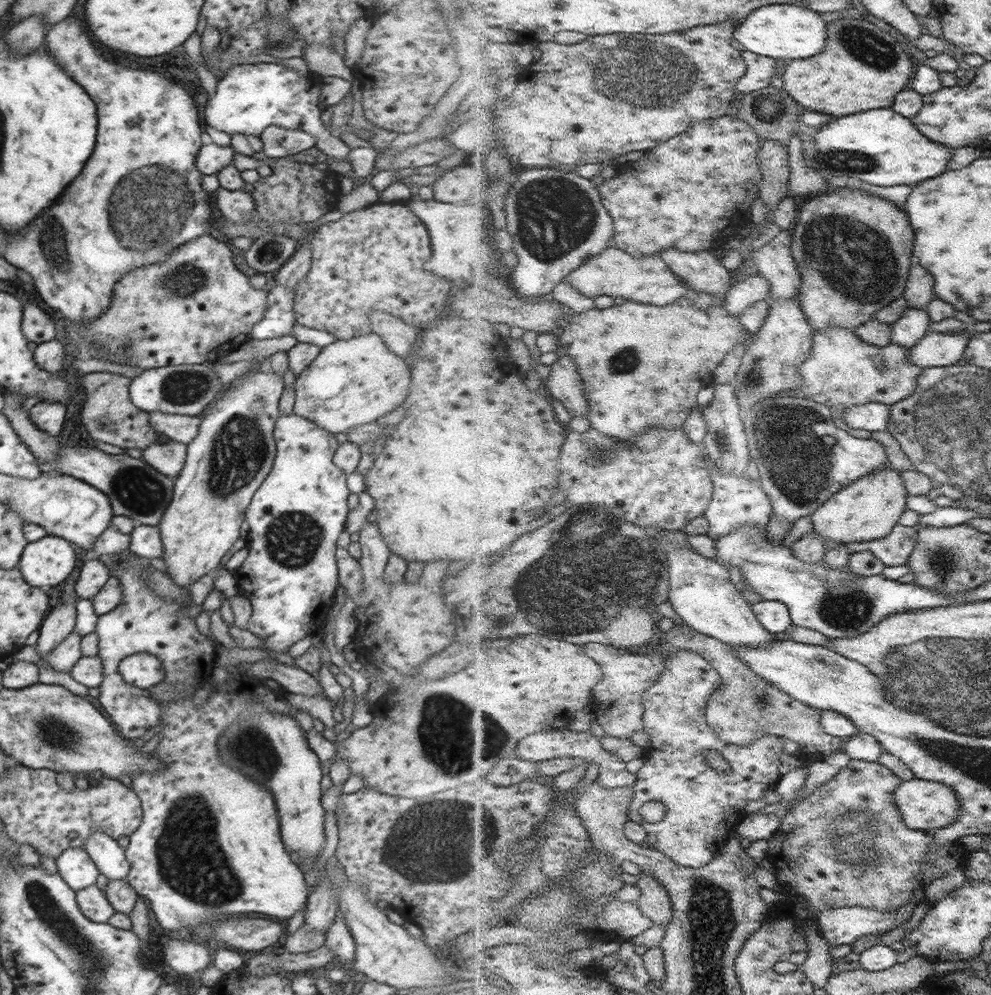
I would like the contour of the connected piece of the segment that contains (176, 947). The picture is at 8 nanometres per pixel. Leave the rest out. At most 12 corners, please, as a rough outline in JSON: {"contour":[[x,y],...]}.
{"contour":[[170,940],[164,958],[182,974],[212,965],[212,952],[196,940]]}

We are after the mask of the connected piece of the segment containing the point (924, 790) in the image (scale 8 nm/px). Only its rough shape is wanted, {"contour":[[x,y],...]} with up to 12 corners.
{"contour":[[904,781],[896,800],[921,831],[959,818],[955,790],[935,781]]}

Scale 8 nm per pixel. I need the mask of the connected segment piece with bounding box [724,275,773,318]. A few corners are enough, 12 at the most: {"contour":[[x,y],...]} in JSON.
{"contour":[[752,276],[731,288],[724,308],[741,318],[771,298],[772,282]]}

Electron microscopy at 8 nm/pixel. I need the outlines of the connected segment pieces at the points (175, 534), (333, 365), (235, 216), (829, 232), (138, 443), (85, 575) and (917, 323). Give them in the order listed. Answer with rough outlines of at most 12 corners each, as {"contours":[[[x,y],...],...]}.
{"contours":[[[283,378],[202,414],[158,531],[177,585],[214,571],[276,456]],[[368,332],[322,347],[293,413],[328,432],[398,408],[410,371]],[[216,189],[214,203],[233,223],[245,223],[255,211],[251,193]],[[849,187],[792,230],[816,331],[856,330],[905,296],[908,212]],[[82,376],[81,420],[94,441],[145,450],[159,433],[132,404],[132,380]],[[105,562],[84,563],[75,585],[81,599],[92,599],[112,572]],[[911,308],[895,324],[894,343],[911,349],[929,332],[924,309]]]}

